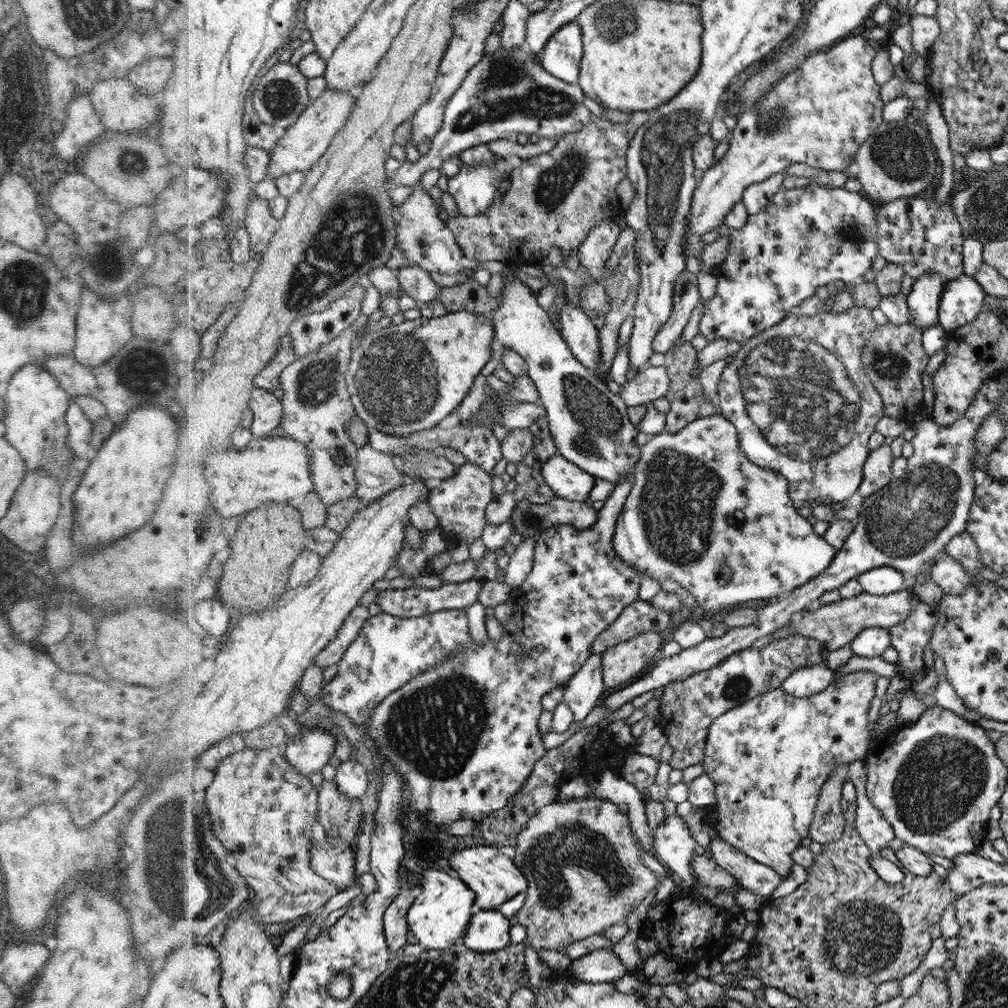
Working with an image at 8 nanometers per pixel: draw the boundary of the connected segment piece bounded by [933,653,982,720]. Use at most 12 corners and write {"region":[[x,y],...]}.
{"region":[[934,653],[939,676],[934,698],[937,705],[965,719],[982,716],[968,710],[949,683],[942,657]]}

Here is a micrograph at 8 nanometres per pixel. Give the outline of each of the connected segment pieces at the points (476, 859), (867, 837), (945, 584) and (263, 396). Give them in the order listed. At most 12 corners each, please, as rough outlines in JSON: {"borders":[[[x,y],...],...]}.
{"borders":[[[468,846],[450,865],[475,893],[474,913],[530,887],[498,847]],[[856,790],[855,828],[870,850],[884,850],[895,831]],[[946,552],[930,568],[945,595],[959,595],[977,583]],[[268,389],[254,390],[251,429],[265,438],[283,424],[282,401]]]}

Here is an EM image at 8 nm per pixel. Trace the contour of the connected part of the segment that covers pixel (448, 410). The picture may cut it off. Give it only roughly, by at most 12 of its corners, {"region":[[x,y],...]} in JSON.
{"region":[[486,314],[378,328],[347,373],[357,415],[442,425],[492,356]]}

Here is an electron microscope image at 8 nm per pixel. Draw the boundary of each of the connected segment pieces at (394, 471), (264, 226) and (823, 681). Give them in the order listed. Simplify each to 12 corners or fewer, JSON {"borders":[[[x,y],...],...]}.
{"borders":[[[359,447],[356,494],[369,502],[410,480],[392,455]],[[270,200],[248,207],[251,254],[262,256],[280,228]],[[825,661],[792,672],[784,692],[808,698],[832,684]]]}

